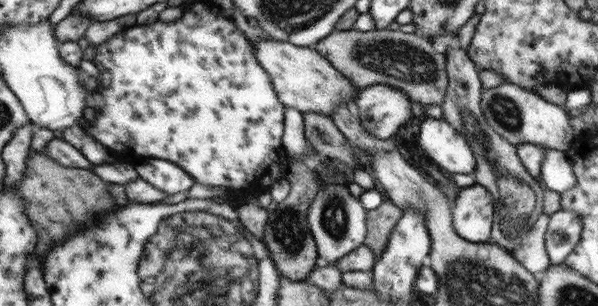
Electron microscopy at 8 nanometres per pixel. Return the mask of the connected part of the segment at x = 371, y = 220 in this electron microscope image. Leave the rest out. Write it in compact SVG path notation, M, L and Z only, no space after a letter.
M389 200L376 209L367 210L367 234L364 244L371 247L375 254L380 254L386 249L390 234L396 222L402 217L403 212Z

